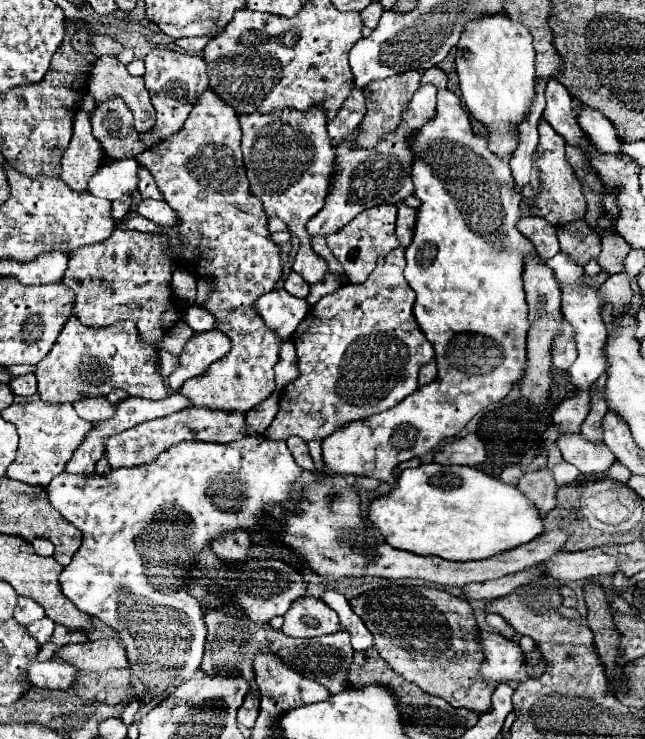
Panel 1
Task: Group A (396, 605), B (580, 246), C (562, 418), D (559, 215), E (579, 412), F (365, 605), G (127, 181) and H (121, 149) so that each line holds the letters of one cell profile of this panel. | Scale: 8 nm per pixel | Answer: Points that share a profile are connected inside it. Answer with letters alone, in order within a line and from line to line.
A F
B
C E
D
G
H

